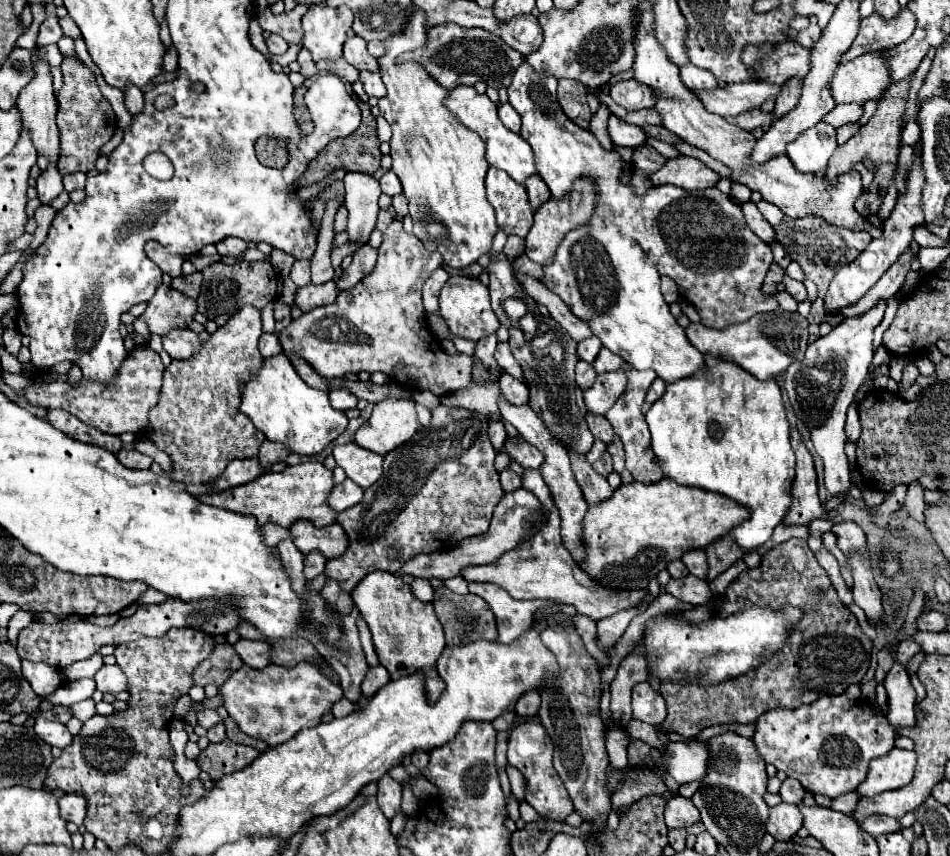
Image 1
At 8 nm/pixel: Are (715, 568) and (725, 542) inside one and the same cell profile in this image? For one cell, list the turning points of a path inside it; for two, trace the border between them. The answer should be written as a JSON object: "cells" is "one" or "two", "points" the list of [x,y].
{"cells":"one","points":[[721,567]]}

